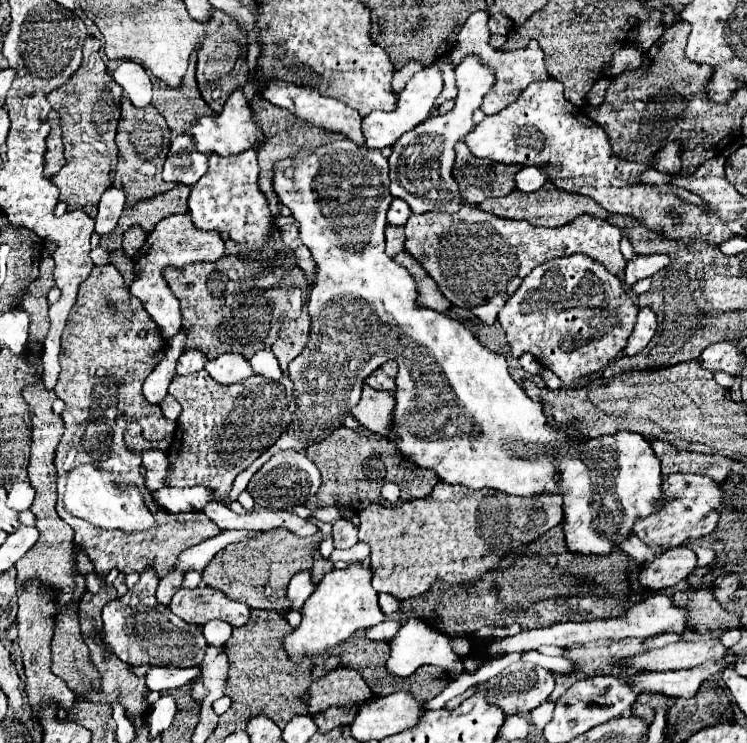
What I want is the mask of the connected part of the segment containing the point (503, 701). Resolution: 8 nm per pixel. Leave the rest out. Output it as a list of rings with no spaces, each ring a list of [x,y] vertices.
[[[521,660],[496,676],[502,678],[493,676],[485,682],[487,700],[491,700],[497,708],[503,708],[507,716],[531,712],[553,692],[553,674]]]

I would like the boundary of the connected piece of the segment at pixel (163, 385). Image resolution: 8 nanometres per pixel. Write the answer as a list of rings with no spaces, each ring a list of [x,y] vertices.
[[[181,330],[175,334],[175,338],[167,344],[163,360],[155,366],[155,370],[145,378],[143,384],[143,396],[147,398],[149,404],[159,404],[167,396],[167,388],[175,376],[175,364],[177,358],[183,352],[183,342],[185,342],[185,332]]]

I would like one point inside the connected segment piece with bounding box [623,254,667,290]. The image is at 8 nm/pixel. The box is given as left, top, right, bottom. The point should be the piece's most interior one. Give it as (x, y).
(640, 267)

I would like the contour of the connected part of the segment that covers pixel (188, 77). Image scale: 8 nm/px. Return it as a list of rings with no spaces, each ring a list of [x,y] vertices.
[[[197,52],[191,54],[189,70],[183,76],[183,84],[179,88],[169,88],[161,82],[155,82],[153,86],[153,106],[159,110],[159,114],[167,120],[169,128],[179,134],[183,128],[193,124],[197,118],[203,116],[215,116],[215,112],[203,102],[197,82],[195,82],[195,64],[197,64]]]

